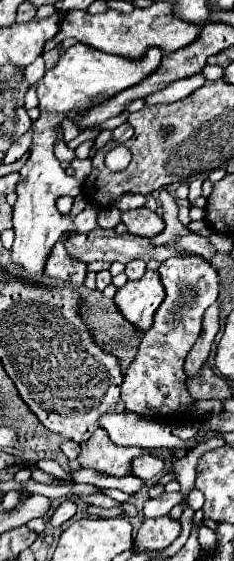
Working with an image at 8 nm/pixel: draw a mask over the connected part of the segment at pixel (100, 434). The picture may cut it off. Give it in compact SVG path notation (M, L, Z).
M97 429L87 441L81 443L81 453L77 457L81 467L89 467L95 471L101 471L105 475L123 477L129 475L131 459L143 453L143 449L137 447L119 447L111 443L107 431Z

